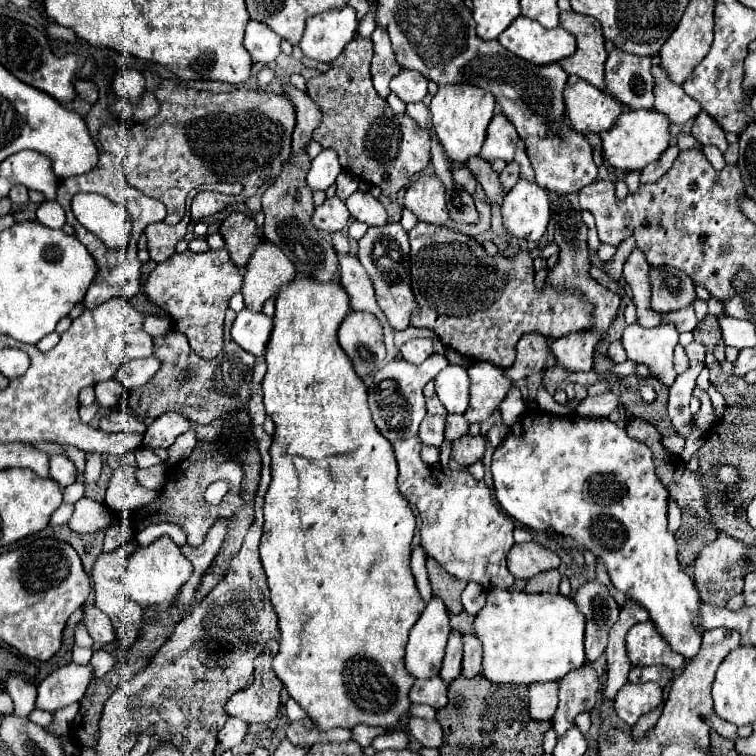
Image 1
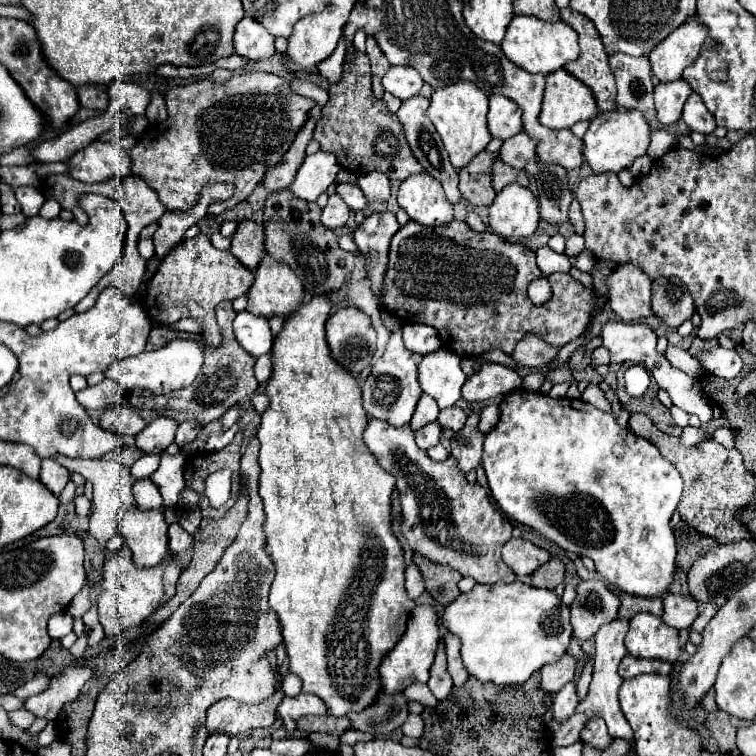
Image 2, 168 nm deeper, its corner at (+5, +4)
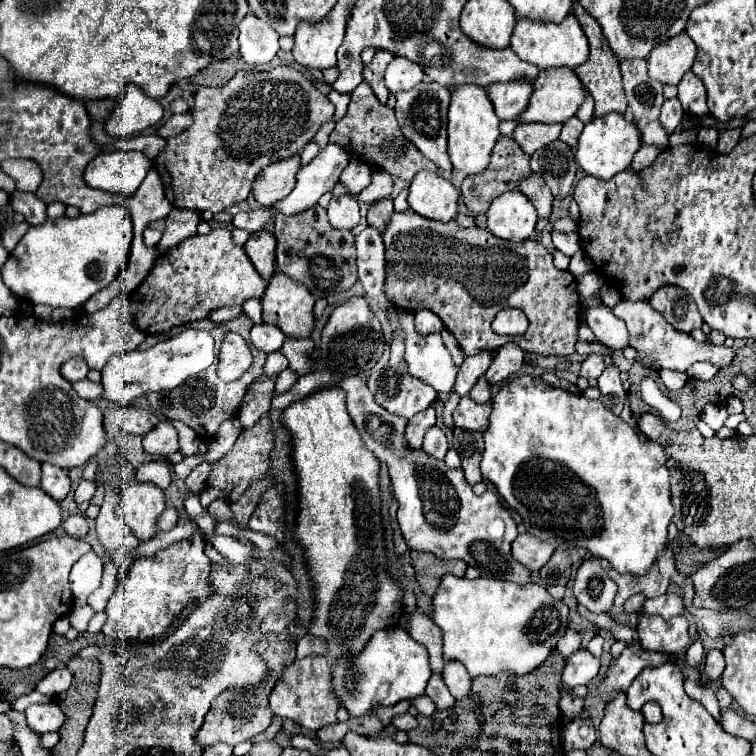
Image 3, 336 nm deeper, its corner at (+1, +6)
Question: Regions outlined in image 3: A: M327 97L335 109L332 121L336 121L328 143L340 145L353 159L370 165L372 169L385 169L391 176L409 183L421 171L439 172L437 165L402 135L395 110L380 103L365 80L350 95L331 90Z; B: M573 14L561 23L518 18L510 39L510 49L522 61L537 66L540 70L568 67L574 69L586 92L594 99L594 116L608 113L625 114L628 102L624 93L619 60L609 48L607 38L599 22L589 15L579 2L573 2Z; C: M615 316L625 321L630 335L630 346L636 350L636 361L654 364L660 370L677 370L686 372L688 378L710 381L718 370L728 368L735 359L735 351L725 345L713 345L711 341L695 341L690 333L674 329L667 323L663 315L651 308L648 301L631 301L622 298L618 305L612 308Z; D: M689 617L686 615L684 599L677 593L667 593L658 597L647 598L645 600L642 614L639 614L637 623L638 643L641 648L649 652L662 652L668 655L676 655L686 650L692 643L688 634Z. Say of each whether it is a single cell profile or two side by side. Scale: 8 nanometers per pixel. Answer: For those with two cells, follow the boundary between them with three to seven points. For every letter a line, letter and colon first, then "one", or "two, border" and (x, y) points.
A: two, border (349, 95), (346, 111), (336, 121)
B: two, border (571, 14), (579, 22), (588, 43), (587, 58), (573, 68)
C: two, border (717, 370), (709, 362), (696, 361), (686, 371)
D: two, border (642, 614), (656, 614), (665, 620), (669, 620), (673, 616), (685, 615)

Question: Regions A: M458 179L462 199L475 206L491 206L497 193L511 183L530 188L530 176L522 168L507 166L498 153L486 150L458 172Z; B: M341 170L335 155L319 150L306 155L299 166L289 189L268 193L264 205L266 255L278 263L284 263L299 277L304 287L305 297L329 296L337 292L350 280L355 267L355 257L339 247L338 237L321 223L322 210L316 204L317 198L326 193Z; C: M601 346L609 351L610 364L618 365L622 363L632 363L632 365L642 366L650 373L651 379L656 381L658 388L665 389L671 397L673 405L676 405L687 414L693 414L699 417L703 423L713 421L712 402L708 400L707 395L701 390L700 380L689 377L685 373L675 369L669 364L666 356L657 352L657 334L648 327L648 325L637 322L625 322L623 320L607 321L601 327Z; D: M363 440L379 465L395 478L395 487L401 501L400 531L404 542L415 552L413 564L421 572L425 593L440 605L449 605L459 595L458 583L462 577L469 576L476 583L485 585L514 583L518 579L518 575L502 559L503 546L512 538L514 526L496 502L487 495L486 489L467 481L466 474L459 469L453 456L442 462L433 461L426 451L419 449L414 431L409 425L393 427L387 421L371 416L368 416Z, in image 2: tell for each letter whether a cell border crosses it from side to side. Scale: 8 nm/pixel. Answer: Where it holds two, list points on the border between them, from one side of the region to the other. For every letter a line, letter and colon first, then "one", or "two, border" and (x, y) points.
A: two, border (499, 160), (497, 159), (491, 165), (491, 186), (496, 193)
B: two, border (289, 188), (299, 198), (315, 202)
C: one
D: two, border (415, 554), (422, 554), (434, 562), (446, 564), (464, 576)

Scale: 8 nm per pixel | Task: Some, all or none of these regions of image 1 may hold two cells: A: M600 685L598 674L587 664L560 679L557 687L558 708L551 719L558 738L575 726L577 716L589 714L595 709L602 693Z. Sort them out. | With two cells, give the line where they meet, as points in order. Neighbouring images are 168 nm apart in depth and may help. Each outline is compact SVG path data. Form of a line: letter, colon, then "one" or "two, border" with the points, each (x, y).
A: one

